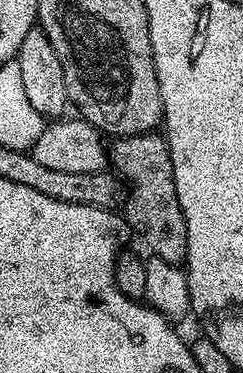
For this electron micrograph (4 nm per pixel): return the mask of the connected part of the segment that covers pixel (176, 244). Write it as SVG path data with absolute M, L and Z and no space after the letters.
M159 132L130 134L128 138L116 137L112 142L109 146L110 165L115 165L114 169L127 177L125 197L122 199L122 221L143 233L148 248L155 253L154 257L158 261L168 262L171 266L186 263L185 216L177 200L177 184L173 184L173 160L169 156L166 137Z

